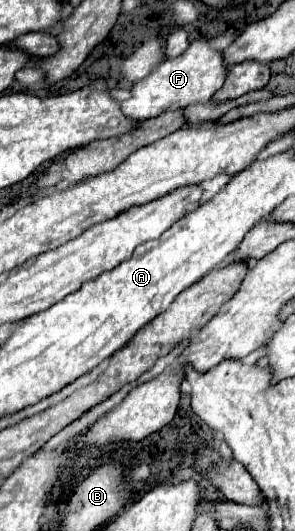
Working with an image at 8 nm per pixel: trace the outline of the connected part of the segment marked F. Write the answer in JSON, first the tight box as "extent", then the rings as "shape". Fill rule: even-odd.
{"extent":[122,37,230,121],"shape":[[[198,37],[180,57],[166,59],[154,73],[134,83],[132,97],[122,101],[122,113],[136,121],[144,121],[158,117],[164,111],[174,111],[192,103],[206,103],[222,87],[228,71],[230,67],[224,61],[224,51],[214,49],[210,37]]]}

